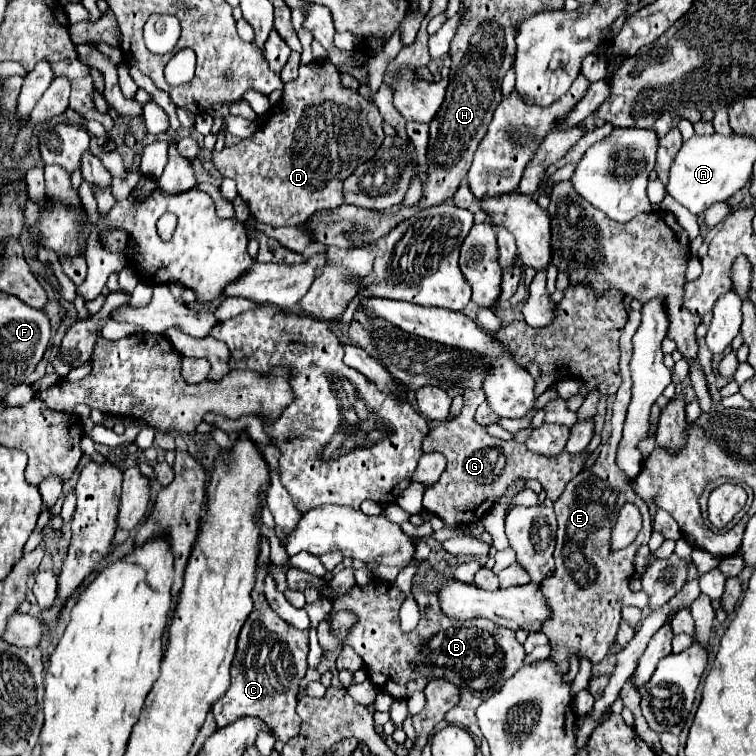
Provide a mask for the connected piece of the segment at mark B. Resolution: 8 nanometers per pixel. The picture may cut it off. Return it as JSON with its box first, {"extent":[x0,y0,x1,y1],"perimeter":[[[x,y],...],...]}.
{"extent":[317,579,524,737],"perimeter":[[[376,579],[376,583],[368,583],[368,585],[356,585],[356,587],[352,587],[352,591],[348,591],[348,595],[340,595],[340,597],[336,597],[332,603],[332,610],[328,614],[328,617],[324,619],[317,627],[317,636],[319,643],[323,650],[333,650],[337,647],[337,640],[331,634],[330,631],[330,617],[331,613],[335,613],[337,611],[352,611],[352,613],[356,613],[358,615],[358,623],[356,623],[356,627],[350,631],[350,637],[348,637],[348,643],[354,647],[354,651],[362,657],[362,661],[364,661],[364,669],[368,671],[368,679],[376,685],[376,689],[378,691],[384,691],[384,693],[388,693],[390,697],[394,697],[394,699],[408,699],[410,694],[414,691],[423,691],[428,685],[428,681],[430,679],[436,679],[436,677],[442,677],[442,679],[448,679],[448,681],[452,681],[452,683],[456,683],[458,685],[458,689],[460,689],[460,695],[462,695],[462,699],[460,699],[460,703],[456,705],[456,707],[452,708],[445,715],[445,720],[450,723],[456,723],[456,725],[462,725],[468,733],[472,733],[472,735],[476,735],[476,737],[480,737],[480,729],[478,729],[478,723],[476,723],[476,709],[478,709],[478,705],[484,701],[484,699],[488,699],[488,695],[492,695],[492,691],[494,689],[500,689],[504,683],[506,683],[506,679],[510,679],[520,667],[522,667],[522,659],[524,659],[524,647],[516,641],[516,637],[514,637],[514,633],[512,631],[508,631],[508,629],[502,629],[502,627],[496,627],[492,621],[488,621],[488,619],[468,619],[468,621],[452,621],[452,619],[448,619],[444,613],[442,613],[442,609],[440,609],[440,601],[438,601],[438,595],[434,593],[434,591],[428,591],[422,583],[418,583],[418,581],[414,581],[412,583],[412,595],[414,595],[414,601],[418,603],[418,609],[420,609],[420,621],[418,621],[418,627],[414,629],[414,631],[410,631],[410,633],[404,633],[402,629],[400,629],[400,617],[398,617],[398,609],[400,609],[400,605],[404,603],[404,599],[406,599],[406,595],[396,587],[396,583],[388,583],[388,581],[380,581],[380,579]]]}

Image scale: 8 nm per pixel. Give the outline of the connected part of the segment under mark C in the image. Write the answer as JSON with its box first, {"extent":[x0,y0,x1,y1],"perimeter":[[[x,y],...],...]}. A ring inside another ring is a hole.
{"extent":[212,591,308,743],"perimeter":[[[252,591],[254,609],[242,627],[238,637],[238,653],[232,663],[232,681],[228,691],[212,705],[216,727],[226,727],[240,717],[258,717],[268,723],[272,731],[278,731],[282,743],[296,737],[300,731],[300,717],[296,715],[298,689],[308,669],[308,631],[294,629],[290,623],[280,619],[276,611],[268,605],[264,593]],[[264,645],[266,663],[260,663],[258,649]]]}

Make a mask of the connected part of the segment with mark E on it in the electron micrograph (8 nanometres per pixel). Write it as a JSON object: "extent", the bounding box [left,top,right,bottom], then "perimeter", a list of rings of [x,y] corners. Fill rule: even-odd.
{"extent":[540,379,652,673],"perimeter":[[[622,379],[622,385],[616,393],[614,415],[612,415],[612,435],[602,447],[594,467],[576,475],[564,489],[562,497],[554,503],[554,513],[558,521],[556,531],[556,571],[552,577],[540,583],[540,589],[548,601],[552,617],[544,623],[542,633],[548,637],[550,655],[548,659],[556,663],[560,673],[570,669],[570,657],[588,659],[590,663],[600,663],[610,645],[614,643],[621,609],[624,606],[637,606],[643,609],[648,605],[648,595],[643,591],[632,593],[628,581],[634,573],[634,555],[642,541],[650,541],[652,523],[646,503],[632,491],[630,479],[616,467],[616,447],[620,443],[622,425],[626,419],[626,409],[630,403],[630,379]],[[624,503],[638,503],[642,513],[642,531],[626,549],[610,549],[610,525],[616,521],[616,515]]]}

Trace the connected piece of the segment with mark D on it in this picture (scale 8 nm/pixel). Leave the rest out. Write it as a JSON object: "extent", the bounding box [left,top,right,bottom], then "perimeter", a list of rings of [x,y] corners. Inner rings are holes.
{"extent":[214,59,384,227],"perimeter":[[[324,59],[324,61],[314,61],[314,63],[310,63],[310,65],[300,65],[300,75],[298,75],[298,79],[294,79],[294,81],[290,81],[290,83],[284,85],[284,89],[282,89],[282,101],[278,103],[278,107],[276,107],[274,111],[270,111],[268,121],[266,121],[252,137],[242,139],[238,145],[224,147],[220,153],[214,151],[214,163],[216,163],[218,171],[220,171],[224,177],[230,177],[230,179],[236,181],[236,185],[238,185],[238,195],[240,195],[244,201],[248,201],[250,213],[252,213],[256,219],[260,219],[262,223],[276,225],[276,227],[278,227],[278,225],[300,225],[300,223],[306,223],[306,221],[308,221],[314,213],[318,213],[318,211],[330,211],[330,209],[336,209],[336,207],[340,207],[340,205],[344,205],[344,197],[342,197],[344,179],[348,179],[348,175],[352,175],[352,171],[356,171],[358,165],[362,165],[362,163],[366,163],[368,159],[372,159],[374,153],[380,149],[382,141],[384,141],[384,131],[382,131],[382,117],[380,117],[380,113],[378,113],[378,107],[376,107],[372,101],[364,99],[360,93],[342,87],[342,85],[340,85],[340,73],[338,73],[338,69],[336,69],[328,59]]]}

